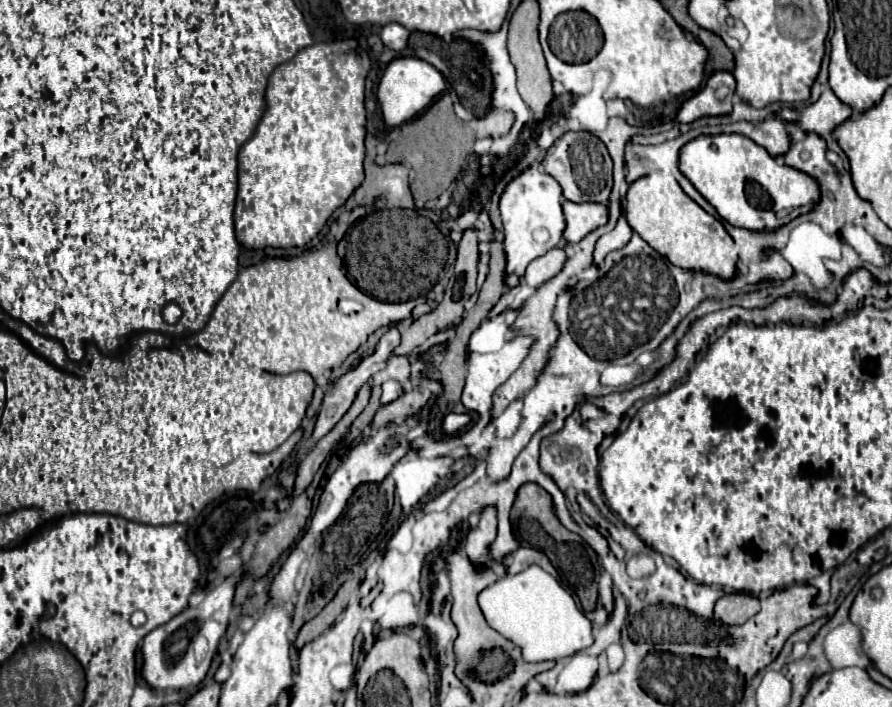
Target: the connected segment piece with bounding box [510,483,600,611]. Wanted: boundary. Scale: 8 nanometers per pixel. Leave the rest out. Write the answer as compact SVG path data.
M526 483L518 489L514 507L510 511L512 531L522 547L532 547L542 553L546 553L552 559L552 565L558 569L562 585L572 593L578 595L584 611L594 611L598 601L598 575L600 565L596 563L596 553L590 549L590 545L576 533L568 531L558 517L554 515L552 497L536 483Z

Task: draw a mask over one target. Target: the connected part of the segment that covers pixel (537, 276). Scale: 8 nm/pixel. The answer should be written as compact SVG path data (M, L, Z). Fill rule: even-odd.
M554 247L552 251L548 251L546 255L542 255L540 259L534 259L524 275L524 283L528 287L538 289L542 283L546 283L548 279L552 279L554 275L558 275L564 267L566 261L566 253L562 247Z

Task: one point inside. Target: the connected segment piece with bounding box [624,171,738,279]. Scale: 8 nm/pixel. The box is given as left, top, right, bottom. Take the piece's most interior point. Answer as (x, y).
(658, 210)

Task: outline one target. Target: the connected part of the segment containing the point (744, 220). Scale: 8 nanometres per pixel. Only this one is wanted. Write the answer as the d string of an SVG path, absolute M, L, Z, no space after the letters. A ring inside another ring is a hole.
M720 133L720 135L698 135L680 147L678 167L684 177L716 207L718 215L734 227L744 227L750 231L772 231L780 225L790 223L798 215L804 215L814 209L820 199L818 181L810 175L796 171L788 165L778 165L764 147L756 145L752 139L738 133Z

